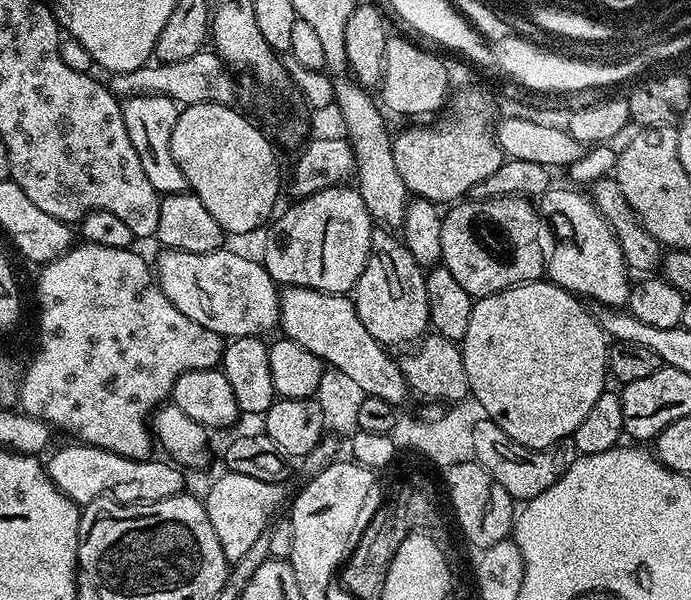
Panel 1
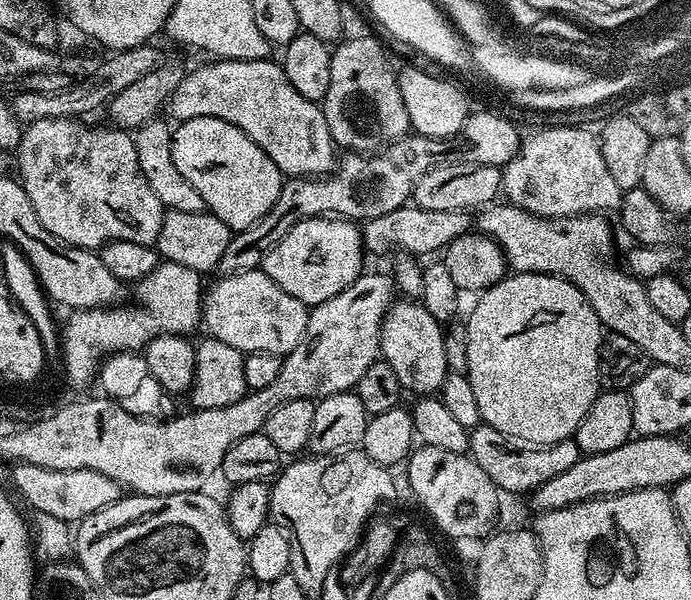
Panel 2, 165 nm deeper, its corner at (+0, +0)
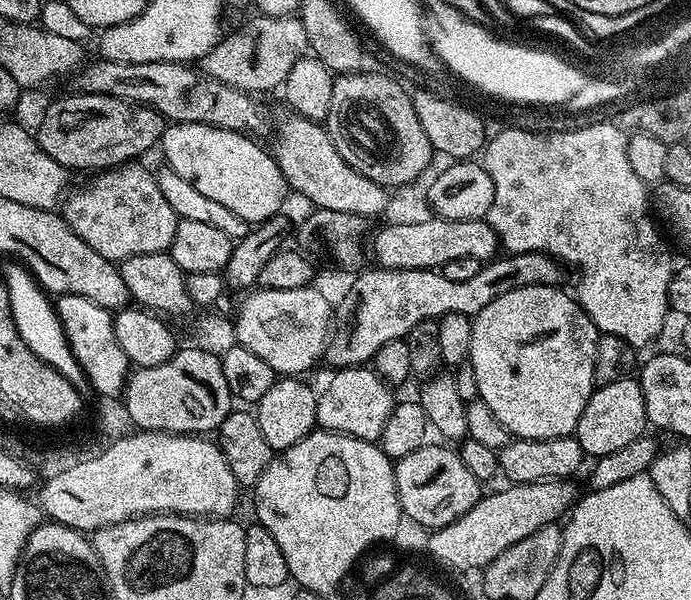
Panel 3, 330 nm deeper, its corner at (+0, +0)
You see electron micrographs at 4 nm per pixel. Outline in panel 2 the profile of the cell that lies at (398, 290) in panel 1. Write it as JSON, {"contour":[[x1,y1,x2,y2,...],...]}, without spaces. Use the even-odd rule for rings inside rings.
{"contour":[[400,298,388,309,382,322,380,335,380,356,398,374,398,382,405,393,416,392,417,397,439,393,444,380,449,376,446,362,446,335,441,321,424,308,423,303,407,298]]}

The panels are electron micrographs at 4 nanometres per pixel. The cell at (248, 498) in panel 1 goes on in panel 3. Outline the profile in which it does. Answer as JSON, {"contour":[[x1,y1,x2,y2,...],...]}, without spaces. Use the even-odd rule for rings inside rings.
{"contour":[[371,367,341,368,331,373,332,381,316,398,316,422,325,432,340,432,359,440,375,442,386,409,386,391]]}

